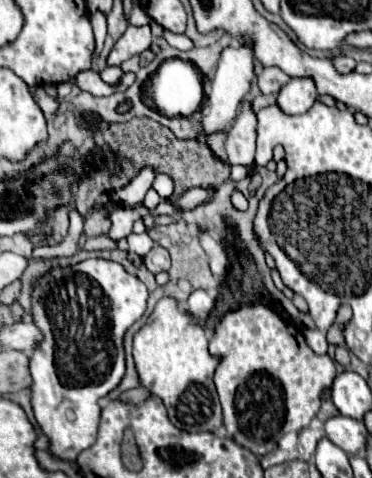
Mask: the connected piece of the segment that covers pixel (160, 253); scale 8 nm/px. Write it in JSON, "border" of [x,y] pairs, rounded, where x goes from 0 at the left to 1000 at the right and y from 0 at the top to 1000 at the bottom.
{"border":[[[417,510],[406,519],[406,527],[395,536],[384,536],[384,548],[390,548],[390,561],[411,573],[422,569],[438,569],[438,565],[454,565],[460,548],[454,548],[454,531],[444,519],[433,519],[427,510]]]}

